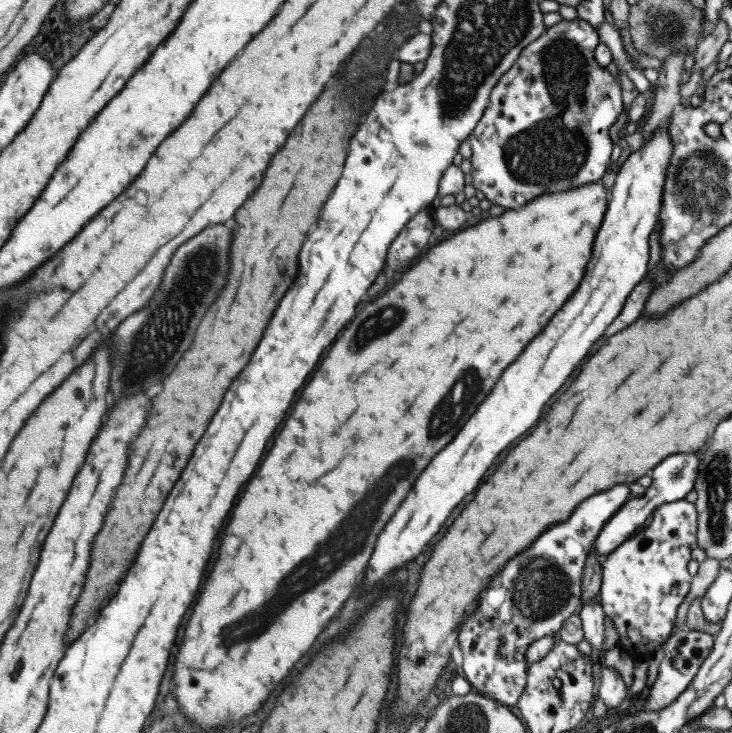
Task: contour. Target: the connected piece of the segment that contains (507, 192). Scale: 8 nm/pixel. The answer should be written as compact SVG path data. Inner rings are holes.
M576 17L574 20L561 20L545 30L533 42L521 49L520 55L515 62L499 77L495 86L488 96L488 103L482 112L481 118L477 121L475 128L466 137L471 148L469 158L471 185L489 200L490 204L497 204L501 208L518 209L520 206L531 202L535 197L545 193L559 193L564 190L574 189L575 186L586 185L590 182L599 181L609 166L609 155L612 148L612 140L607 135L607 130L615 122L615 119L624 111L621 103L619 82L605 69L599 66L594 59L594 48L599 42L597 29L589 26L587 21Z

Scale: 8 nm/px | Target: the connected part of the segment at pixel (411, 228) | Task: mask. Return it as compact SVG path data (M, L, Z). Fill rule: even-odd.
M431 209L420 210L405 223L398 236L388 245L382 270L398 270L409 264L409 260L415 258L427 246L435 224L431 213Z

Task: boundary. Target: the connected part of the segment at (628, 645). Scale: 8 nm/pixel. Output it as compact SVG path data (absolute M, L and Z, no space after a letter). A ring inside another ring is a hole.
M678 499L669 503L663 503L659 505L657 509L651 514L651 522L649 525L643 526L640 530L637 530L631 537L629 537L625 542L619 544L612 550L607 556L600 562L600 589L597 594L602 611L606 618L609 618L615 627L618 634L617 646L621 651L626 652L635 661L648 660L653 652L660 649L663 642L668 638L672 629L674 629L675 611L677 606L681 604L683 598L688 593L690 587L691 575L687 573L686 564L691 558L692 548L696 547L696 511L694 504L686 502L684 499Z

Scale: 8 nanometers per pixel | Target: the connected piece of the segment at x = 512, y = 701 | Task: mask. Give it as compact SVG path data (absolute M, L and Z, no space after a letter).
M613 486L609 492L601 492L583 500L565 522L543 530L543 534L539 534L539 538L535 538L535 542L523 550L523 558L521 554L515 554L515 558L509 558L509 562L501 568L503 572L499 570L499 574L491 576L487 590L483 590L479 596L475 612L471 618L463 620L463 626L459 626L456 644L462 656L461 672L473 692L492 698L506 707L516 705L526 685L529 665L524 657L526 648L542 636L556 634L559 627L563 626L563 621L578 612L581 605L582 570L587 553L593 548L602 526L630 498L628 486Z

